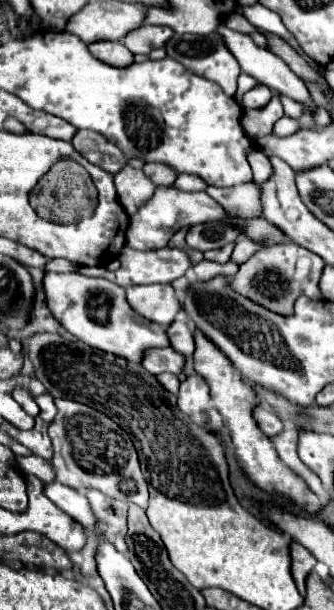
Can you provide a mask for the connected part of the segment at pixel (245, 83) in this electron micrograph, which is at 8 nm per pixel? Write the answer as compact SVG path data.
M241 74L241 76L239 76L239 88L237 88L237 94L235 94L235 98L237 98L239 104L241 104L243 94L245 94L247 90L251 90L253 86L257 86L257 80L255 80L255 78L251 78L251 76L247 76L247 74Z

